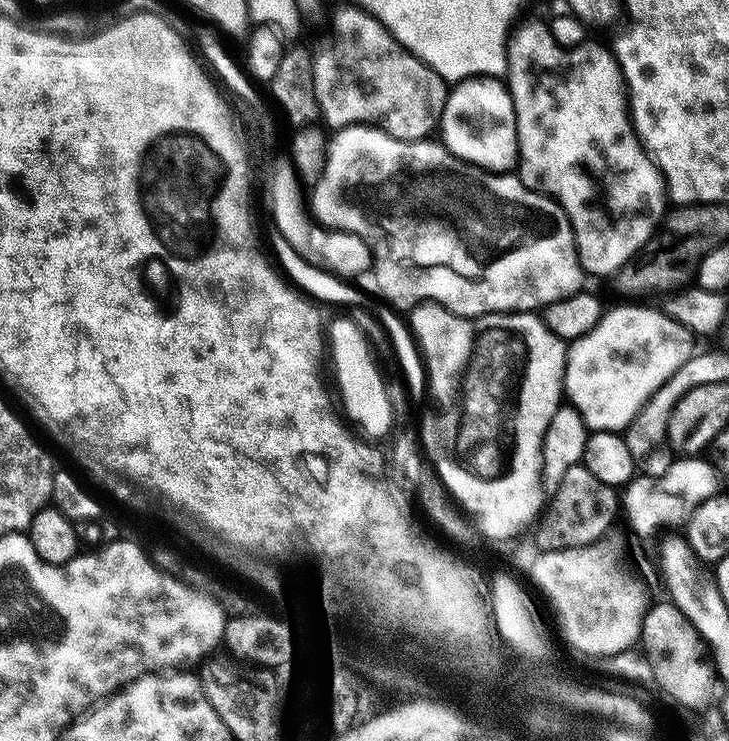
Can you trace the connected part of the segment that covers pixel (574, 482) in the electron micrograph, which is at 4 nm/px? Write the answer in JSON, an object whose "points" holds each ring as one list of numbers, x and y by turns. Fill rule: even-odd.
{"points":[[583,463,570,466,566,470,562,482,551,489,552,501,547,501,536,532,537,549,540,552,562,551,567,548,586,548,589,544,603,541,612,519,618,516,618,492,606,482,598,482,590,470,586,470]]}

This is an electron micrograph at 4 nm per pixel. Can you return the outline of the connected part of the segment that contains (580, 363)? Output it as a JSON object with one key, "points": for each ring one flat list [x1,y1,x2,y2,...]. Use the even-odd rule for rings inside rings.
{"points":[[609,307,594,330,567,345,563,395,592,432,623,433,654,390,692,357,692,340,693,333,655,307]]}

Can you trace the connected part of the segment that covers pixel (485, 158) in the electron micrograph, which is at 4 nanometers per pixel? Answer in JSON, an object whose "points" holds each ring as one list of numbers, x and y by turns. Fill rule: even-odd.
{"points":[[496,80,461,81,447,93,440,115,438,136,444,147,459,160,464,160,486,172,508,174,517,167,520,158,514,102,507,87]]}

